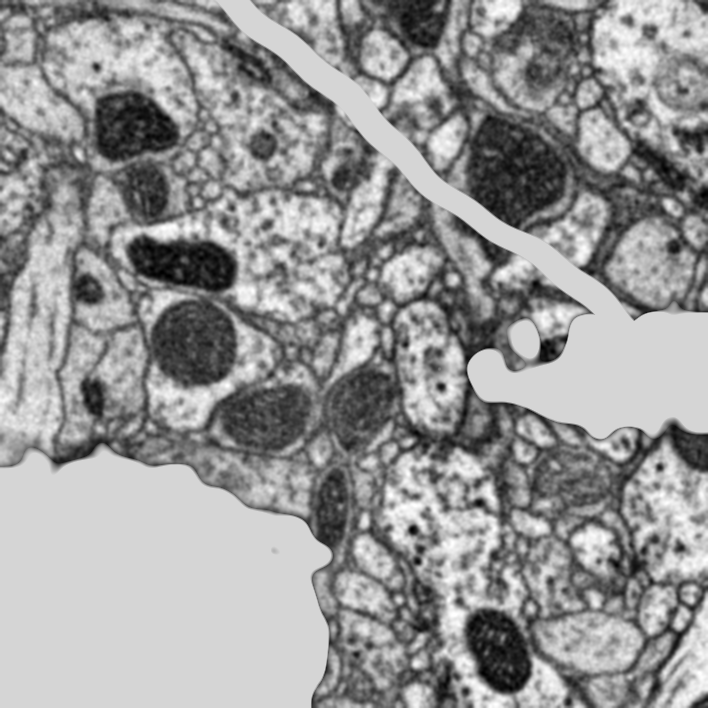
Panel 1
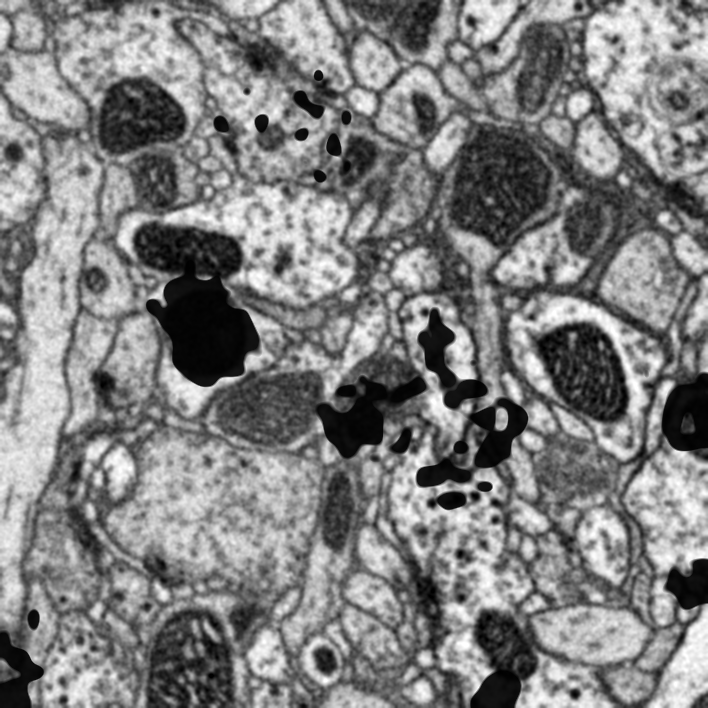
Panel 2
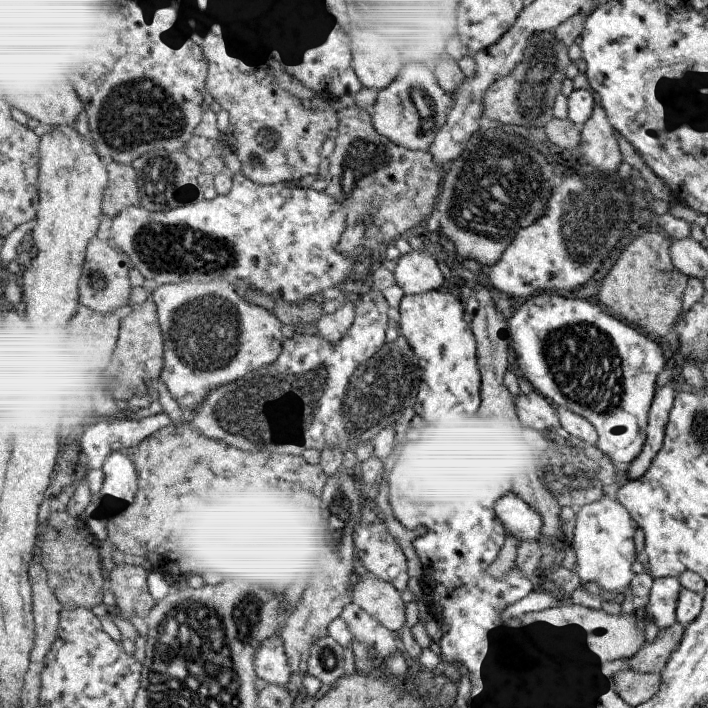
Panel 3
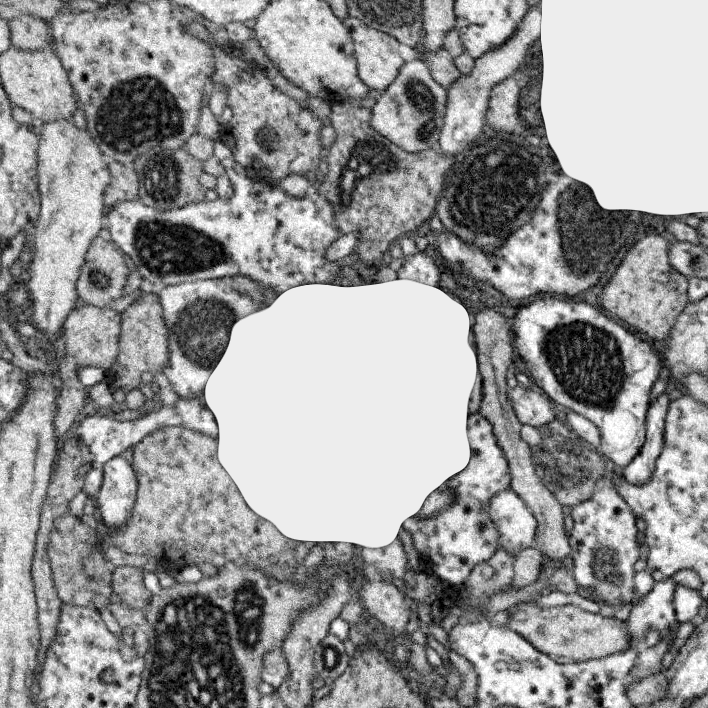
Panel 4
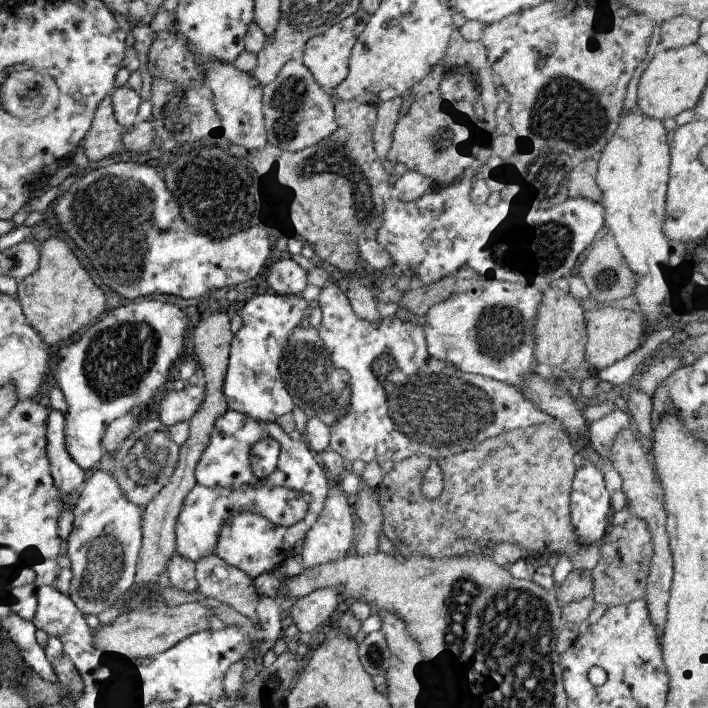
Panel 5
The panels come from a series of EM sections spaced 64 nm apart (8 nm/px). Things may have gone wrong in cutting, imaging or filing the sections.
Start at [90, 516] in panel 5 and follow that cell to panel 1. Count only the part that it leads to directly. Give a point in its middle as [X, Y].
[598, 549]

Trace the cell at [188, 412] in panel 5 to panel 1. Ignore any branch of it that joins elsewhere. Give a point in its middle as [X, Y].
[531, 426]

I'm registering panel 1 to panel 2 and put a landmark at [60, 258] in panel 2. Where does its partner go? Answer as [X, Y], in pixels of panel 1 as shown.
[53, 266]

